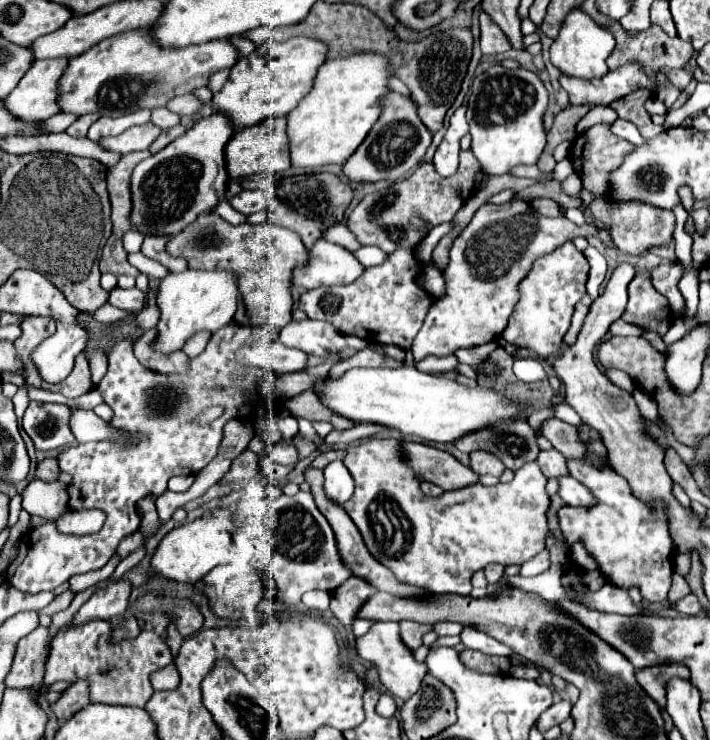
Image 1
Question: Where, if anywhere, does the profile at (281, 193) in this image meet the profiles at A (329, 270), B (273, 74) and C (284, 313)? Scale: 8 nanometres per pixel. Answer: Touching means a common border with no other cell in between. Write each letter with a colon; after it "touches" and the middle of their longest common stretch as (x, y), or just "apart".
A: touches (315, 244)
B: apart
C: touches (292, 231)

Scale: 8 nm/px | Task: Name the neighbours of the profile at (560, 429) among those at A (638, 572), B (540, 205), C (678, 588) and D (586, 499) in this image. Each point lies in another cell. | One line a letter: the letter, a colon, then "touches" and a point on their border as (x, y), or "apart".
A: touches (576, 459)
B: apart
C: apart
D: apart

